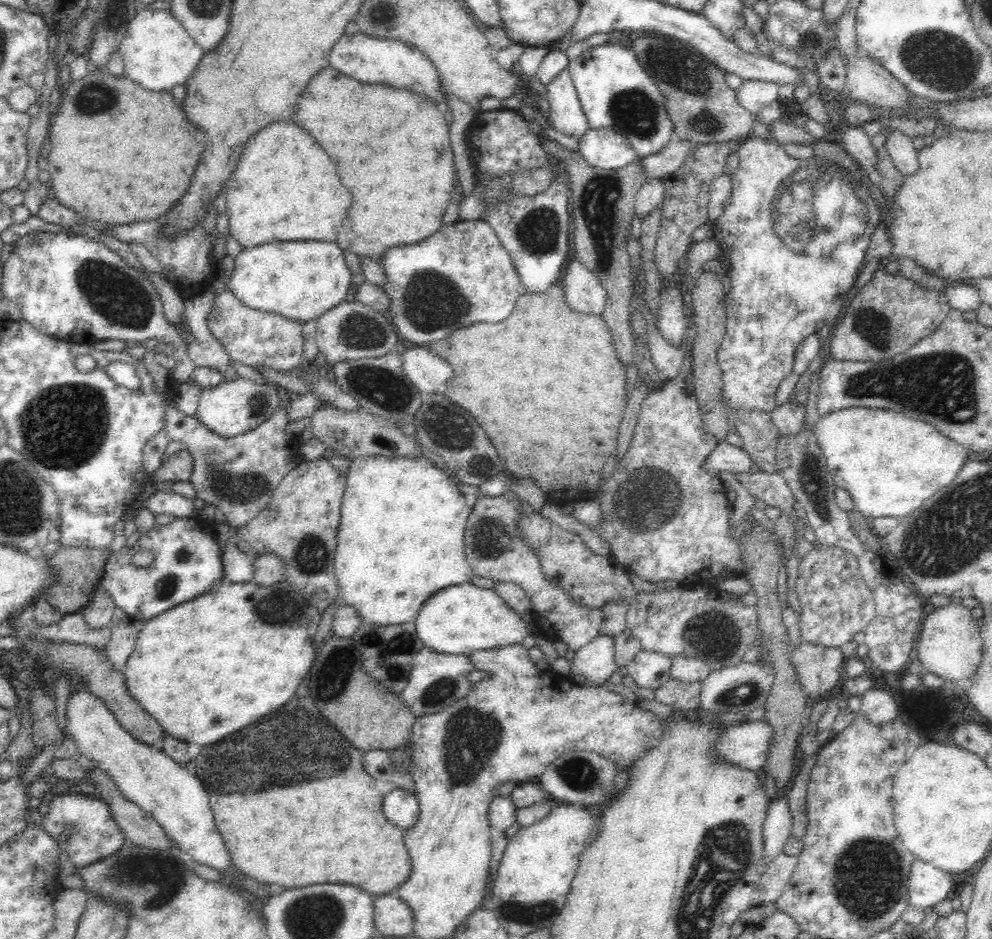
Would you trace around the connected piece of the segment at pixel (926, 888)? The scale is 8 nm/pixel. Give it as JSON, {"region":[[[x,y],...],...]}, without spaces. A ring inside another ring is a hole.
{"region":[[[914,859],[908,882],[909,907],[920,911],[951,897],[953,875],[933,864]]]}

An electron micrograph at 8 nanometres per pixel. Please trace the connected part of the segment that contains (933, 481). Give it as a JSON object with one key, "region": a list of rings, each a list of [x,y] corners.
{"region":[[[853,407],[837,411],[820,417],[814,426],[814,433],[835,484],[849,492],[854,508],[870,520],[886,516],[898,519],[912,514],[930,496],[946,488],[956,478],[958,470],[968,462],[968,452],[964,446],[940,436],[930,424],[906,418],[904,414],[892,410]]]}

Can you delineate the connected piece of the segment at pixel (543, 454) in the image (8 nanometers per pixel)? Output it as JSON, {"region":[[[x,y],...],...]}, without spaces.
{"region":[[[550,284],[547,292],[525,293],[516,300],[514,312],[504,318],[498,324],[472,324],[465,328],[452,332],[442,340],[428,344],[428,348],[440,358],[444,359],[450,366],[453,375],[447,380],[447,391],[445,395],[457,406],[466,408],[470,414],[474,414],[484,428],[484,432],[492,438],[492,444],[498,448],[498,454],[502,456],[502,463],[507,472],[511,472],[516,477],[530,477],[547,499],[560,503],[560,500],[572,500],[582,494],[595,492],[600,485],[600,470],[606,464],[606,460],[614,455],[617,445],[617,438],[623,414],[627,406],[626,391],[626,367],[619,361],[613,346],[612,334],[608,329],[605,320],[596,314],[586,312],[575,312],[565,304],[564,290],[561,284]]]}

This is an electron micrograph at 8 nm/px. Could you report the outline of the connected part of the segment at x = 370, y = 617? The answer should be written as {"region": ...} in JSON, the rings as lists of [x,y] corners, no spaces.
{"region":[[[424,455],[356,457],[349,460],[347,466],[347,473],[344,474],[346,477],[346,488],[341,502],[340,528],[338,528],[338,552],[335,554],[333,573],[339,586],[339,596],[342,604],[356,607],[356,611],[360,613],[361,622],[368,621],[368,623],[375,625],[388,626],[388,624],[402,624],[413,621],[416,614],[418,614],[417,610],[432,593],[452,585],[471,582],[474,574],[468,561],[465,559],[464,545],[464,533],[471,508],[468,506],[468,502],[466,502],[464,492],[460,491],[452,476],[448,475],[436,463],[424,457]]]}

